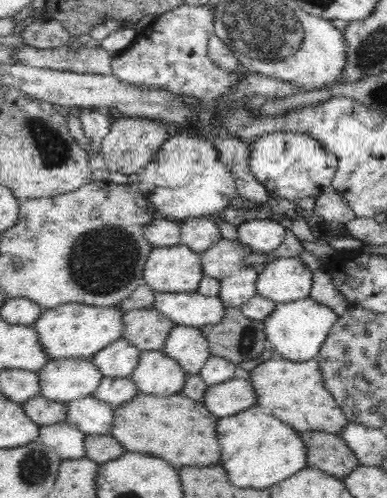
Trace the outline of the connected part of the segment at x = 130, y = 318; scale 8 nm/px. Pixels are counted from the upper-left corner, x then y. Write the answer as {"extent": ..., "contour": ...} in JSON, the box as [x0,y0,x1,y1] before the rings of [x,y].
{"extent":[123,308,179,351],"contour":[[[155,308],[125,312],[127,324],[123,337],[144,351],[162,351],[168,337],[179,324]]]}

